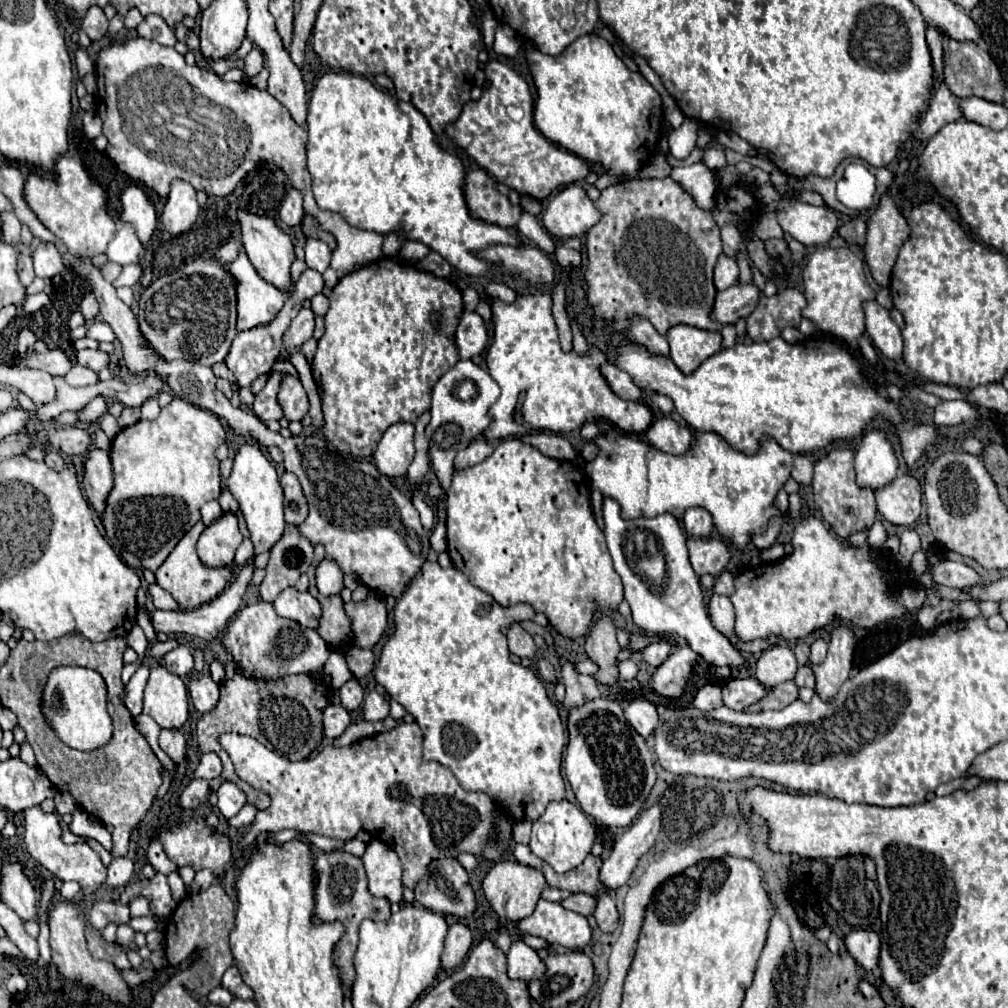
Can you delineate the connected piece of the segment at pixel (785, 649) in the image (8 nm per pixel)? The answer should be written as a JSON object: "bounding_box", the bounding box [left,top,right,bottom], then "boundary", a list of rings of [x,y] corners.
{"bounding_box":[755,644,799,688],"boundary":[[[785,644],[771,646],[759,656],[755,676],[763,686],[773,688],[787,680],[793,680],[797,666],[799,664],[797,664],[795,654],[791,652],[789,646],[785,646]]]}

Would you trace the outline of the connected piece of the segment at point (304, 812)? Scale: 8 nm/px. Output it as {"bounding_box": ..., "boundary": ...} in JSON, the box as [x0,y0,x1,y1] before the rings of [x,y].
{"bounding_box":[219,722,511,888],"boundary":[[[401,722],[391,732],[373,734],[343,748],[325,746],[319,754],[301,762],[289,762],[287,758],[259,744],[255,738],[243,734],[225,732],[219,736],[219,744],[229,754],[239,778],[271,796],[271,806],[267,810],[257,812],[251,829],[240,841],[242,853],[252,847],[261,832],[278,832],[285,828],[293,828],[299,834],[319,834],[349,840],[359,830],[367,830],[369,834],[381,838],[387,844],[393,842],[393,850],[403,862],[403,886],[415,888],[415,884],[425,876],[425,868],[435,858],[455,858],[459,852],[471,852],[479,860],[497,860],[503,854],[503,850],[497,844],[491,844],[489,838],[499,836],[503,842],[511,838],[509,826],[499,822],[499,818],[493,814],[493,802],[487,794],[467,792],[459,786],[459,782],[447,766],[439,762],[423,762],[423,732],[415,722]]]}

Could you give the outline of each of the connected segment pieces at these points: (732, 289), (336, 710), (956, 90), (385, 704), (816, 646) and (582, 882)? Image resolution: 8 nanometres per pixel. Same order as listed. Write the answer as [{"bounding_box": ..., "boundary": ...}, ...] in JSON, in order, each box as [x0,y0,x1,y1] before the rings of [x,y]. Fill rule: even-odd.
[{"bounding_box":[713,284,761,324],"boundary":[[[733,284],[723,292],[717,292],[713,318],[721,324],[735,324],[739,318],[749,316],[761,300],[761,290],[753,284]]]},{"bounding_box":[323,704,351,738],"boundary":[[[331,704],[323,710],[323,730],[327,738],[339,738],[349,724],[351,724],[351,718],[345,708]]]},{"bounding_box":[943,40,1003,104],"boundary":[[[949,40],[949,48],[945,50],[945,68],[943,68],[943,80],[949,86],[949,90],[957,96],[957,98],[967,98],[967,96],[979,96],[985,98],[989,102],[995,104],[1003,104],[1003,78],[995,66],[995,62],[987,62],[981,54],[979,54],[979,46],[975,42],[955,42]],[[973,64],[975,64],[975,74],[973,74]]]},{"bounding_box":[363,692,389,722],"boundary":[[[377,692],[367,694],[363,704],[363,718],[367,722],[379,722],[389,716],[389,700]]]},{"bounding_box":[809,638,827,664],"boundary":[[[817,638],[813,644],[811,644],[811,652],[809,652],[809,660],[811,664],[821,664],[827,656],[827,642],[823,638]]]},{"bounding_box":[541,854,603,896],"boundary":[[[589,854],[583,864],[573,868],[571,872],[557,874],[549,864],[541,864],[541,872],[545,874],[545,880],[551,888],[559,890],[571,890],[571,892],[583,892],[589,896],[597,896],[603,892],[603,884],[599,880],[599,870],[601,870],[601,858]]]}]

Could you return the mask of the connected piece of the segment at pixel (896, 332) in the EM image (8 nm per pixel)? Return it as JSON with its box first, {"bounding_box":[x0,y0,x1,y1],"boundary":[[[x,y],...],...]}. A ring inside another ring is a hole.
{"bounding_box":[865,300,903,360],"boundary":[[[865,300],[865,326],[873,340],[873,346],[889,360],[899,360],[903,356],[903,338],[899,326],[891,320],[889,312],[877,300]]]}

